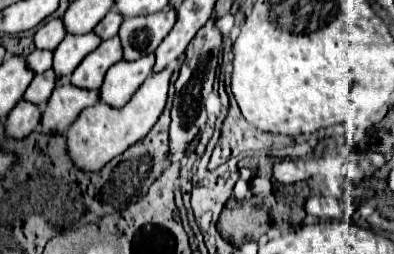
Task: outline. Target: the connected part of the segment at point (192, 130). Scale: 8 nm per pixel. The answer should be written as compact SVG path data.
M214 20L206 22L194 40L186 48L186 58L182 62L180 74L174 82L174 102L172 102L172 112L170 112L170 128L168 128L168 160L178 160L186 154L188 146L192 144L194 138L198 138L202 126L206 124L206 108L204 108L204 96L212 92L214 76L218 70L218 54L222 50L222 34L216 28Z

